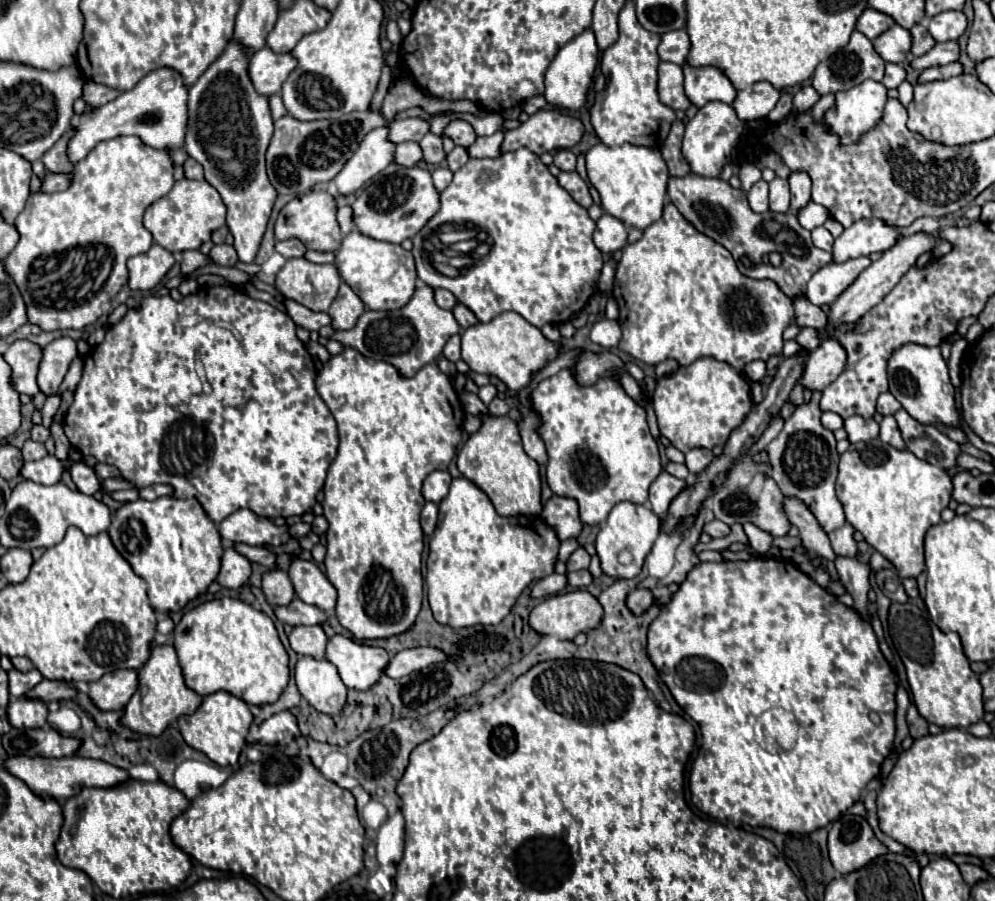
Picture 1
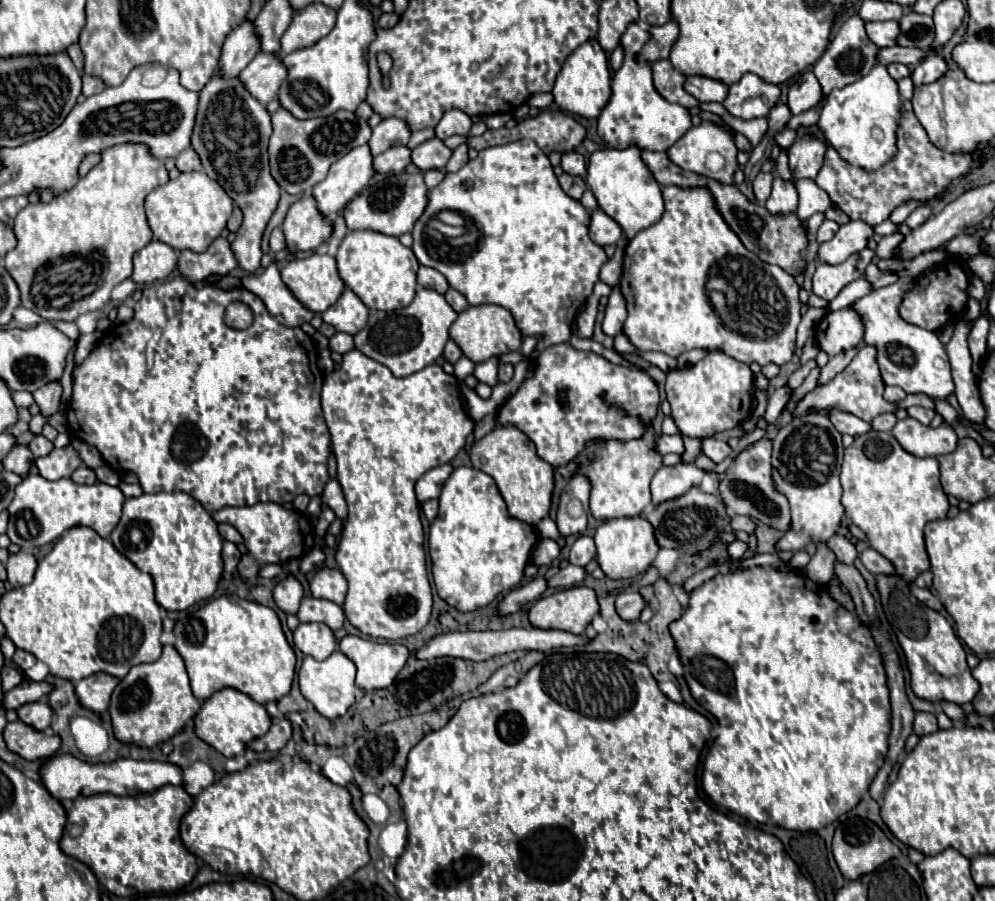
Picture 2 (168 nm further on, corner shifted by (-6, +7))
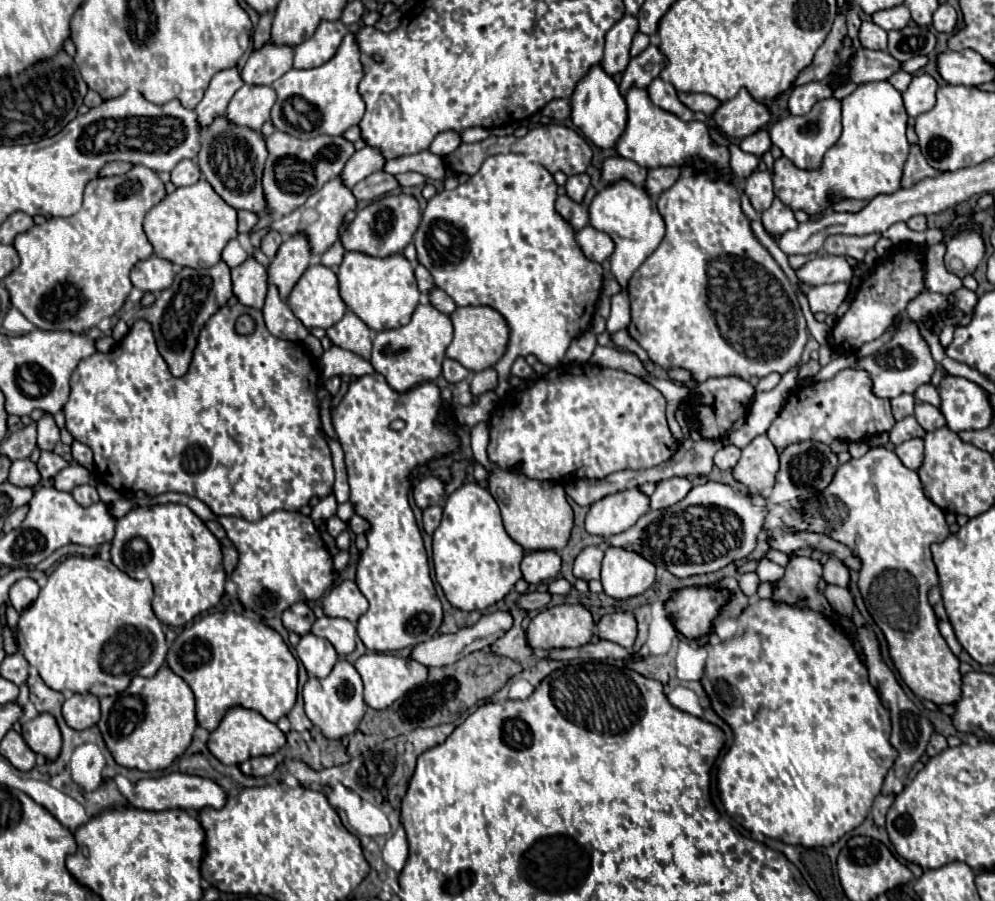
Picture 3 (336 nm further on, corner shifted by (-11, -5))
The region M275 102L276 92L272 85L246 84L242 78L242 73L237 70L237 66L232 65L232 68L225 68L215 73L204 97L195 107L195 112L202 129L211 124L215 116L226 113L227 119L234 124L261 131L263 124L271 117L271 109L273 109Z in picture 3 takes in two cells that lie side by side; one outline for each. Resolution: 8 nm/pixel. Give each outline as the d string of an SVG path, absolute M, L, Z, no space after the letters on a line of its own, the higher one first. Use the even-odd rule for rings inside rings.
M236 65L215 73L204 97L195 107L202 129L211 124L215 116L225 113L229 101L241 86L244 86L244 80Z
M244 83L229 101L225 113L234 124L261 131L271 117L275 102L276 92L272 85Z

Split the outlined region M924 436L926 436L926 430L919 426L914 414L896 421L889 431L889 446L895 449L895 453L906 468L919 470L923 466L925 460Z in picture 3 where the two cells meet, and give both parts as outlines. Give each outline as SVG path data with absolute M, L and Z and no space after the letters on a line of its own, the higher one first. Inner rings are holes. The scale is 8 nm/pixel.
M906 416L902 420L896 421L891 431L888 433L888 443L891 448L899 446L902 442L910 440L910 438L926 436L926 430L923 430L914 416Z
M914 437L894 447L895 453L906 468L919 470L925 460L924 438Z

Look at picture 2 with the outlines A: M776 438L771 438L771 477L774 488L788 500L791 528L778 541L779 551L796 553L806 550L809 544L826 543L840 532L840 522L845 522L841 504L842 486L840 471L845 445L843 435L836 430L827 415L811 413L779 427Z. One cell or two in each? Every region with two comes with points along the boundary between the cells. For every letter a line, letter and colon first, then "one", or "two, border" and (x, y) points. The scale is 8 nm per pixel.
A: one

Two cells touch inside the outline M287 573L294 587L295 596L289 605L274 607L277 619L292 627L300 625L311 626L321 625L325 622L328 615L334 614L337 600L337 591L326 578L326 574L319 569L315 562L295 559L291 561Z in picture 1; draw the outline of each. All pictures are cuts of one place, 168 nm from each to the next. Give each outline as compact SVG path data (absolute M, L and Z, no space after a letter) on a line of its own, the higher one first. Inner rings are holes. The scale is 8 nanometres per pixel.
M295 559L287 573L294 587L295 596L304 603L315 605L327 615L334 614L337 591L315 562Z
M294 596L294 599L292 599L289 605L276 606L273 611L281 623L292 627L299 627L300 625L322 626L328 616L319 607L304 603L297 596Z

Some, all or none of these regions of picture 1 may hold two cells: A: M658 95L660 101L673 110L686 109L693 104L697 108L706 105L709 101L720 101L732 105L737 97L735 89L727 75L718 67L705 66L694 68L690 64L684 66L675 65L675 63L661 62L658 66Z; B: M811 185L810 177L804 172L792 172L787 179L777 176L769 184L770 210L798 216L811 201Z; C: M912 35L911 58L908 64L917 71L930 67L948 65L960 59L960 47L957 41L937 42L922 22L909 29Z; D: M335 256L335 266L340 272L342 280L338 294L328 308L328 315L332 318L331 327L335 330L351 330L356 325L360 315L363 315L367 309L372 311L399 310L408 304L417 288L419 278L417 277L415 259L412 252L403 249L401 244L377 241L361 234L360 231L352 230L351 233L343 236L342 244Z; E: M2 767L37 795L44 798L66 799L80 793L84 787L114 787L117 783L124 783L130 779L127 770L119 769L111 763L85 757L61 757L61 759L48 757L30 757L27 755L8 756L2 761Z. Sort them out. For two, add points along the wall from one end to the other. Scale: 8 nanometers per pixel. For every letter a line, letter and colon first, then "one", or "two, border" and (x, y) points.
A: two, border (683, 66), (682, 84), (685, 95), (691, 103)
B: two, border (787, 179), (790, 193), (789, 211)
C: two, border (936, 41), (935, 45), (924, 54), (911, 56)
D: two, border (342, 281), (355, 292), (367, 308)
E: one

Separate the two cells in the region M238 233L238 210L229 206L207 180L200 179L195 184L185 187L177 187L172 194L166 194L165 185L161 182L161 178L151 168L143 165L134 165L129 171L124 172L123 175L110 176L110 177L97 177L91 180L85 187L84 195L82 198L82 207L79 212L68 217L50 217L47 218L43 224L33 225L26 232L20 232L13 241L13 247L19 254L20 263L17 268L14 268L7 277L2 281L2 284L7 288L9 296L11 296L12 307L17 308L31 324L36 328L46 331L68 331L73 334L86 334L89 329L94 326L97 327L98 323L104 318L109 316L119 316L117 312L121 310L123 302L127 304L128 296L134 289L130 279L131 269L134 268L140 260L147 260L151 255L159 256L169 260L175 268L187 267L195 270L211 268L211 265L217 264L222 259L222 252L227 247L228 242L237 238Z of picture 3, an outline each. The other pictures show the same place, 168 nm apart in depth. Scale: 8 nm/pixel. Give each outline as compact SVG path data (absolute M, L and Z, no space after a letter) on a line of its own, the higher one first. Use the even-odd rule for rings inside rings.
M134 165L123 175L97 177L85 187L82 207L68 217L50 217L43 224L33 225L20 232L13 241L20 263L2 284L11 296L12 307L17 308L36 328L46 331L68 331L86 334L104 318L119 316L123 302L134 289L130 279L131 269L140 260L154 255L154 248L145 234L144 218L147 211L163 200L165 185L151 168Z
M200 179L195 184L185 187L177 187L172 194L166 194L153 208L147 211L144 218L145 234L154 248L154 255L169 260L175 268L187 267L195 270L211 268L222 259L222 252L228 242L237 238L238 210L229 206L207 180Z

